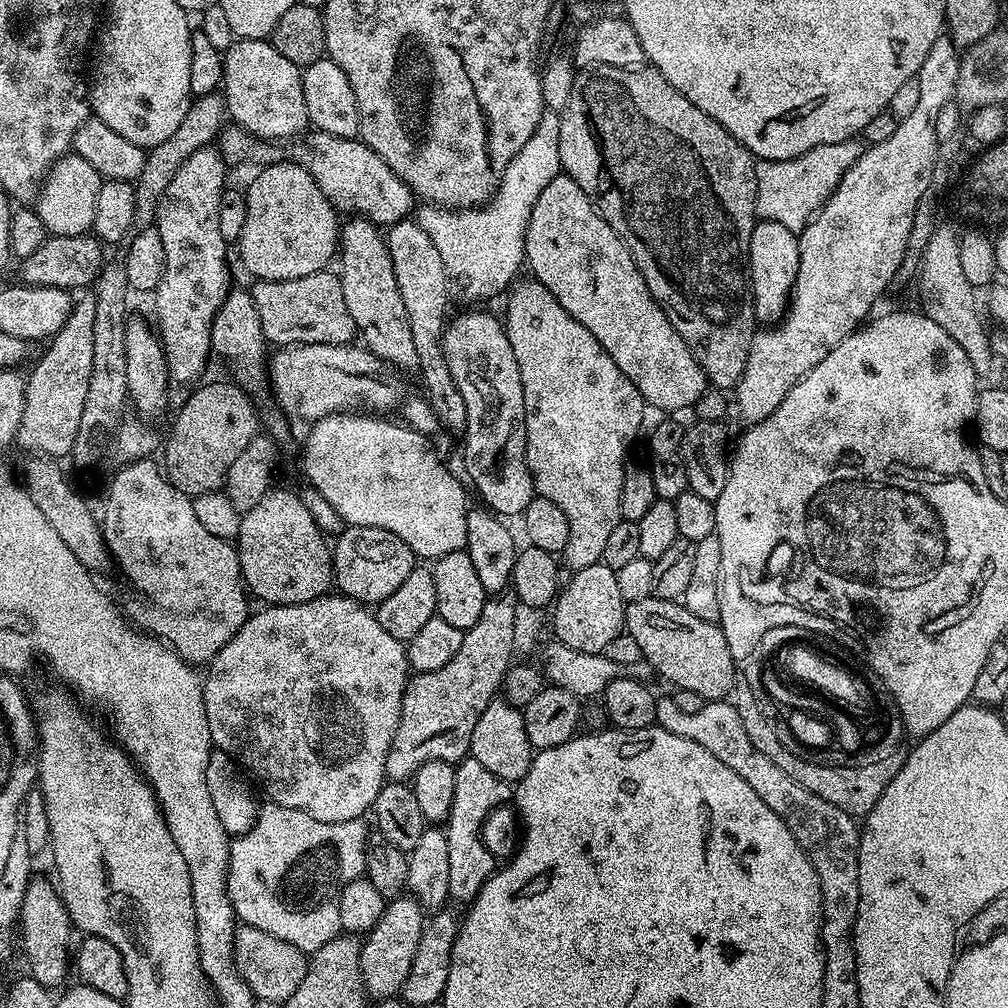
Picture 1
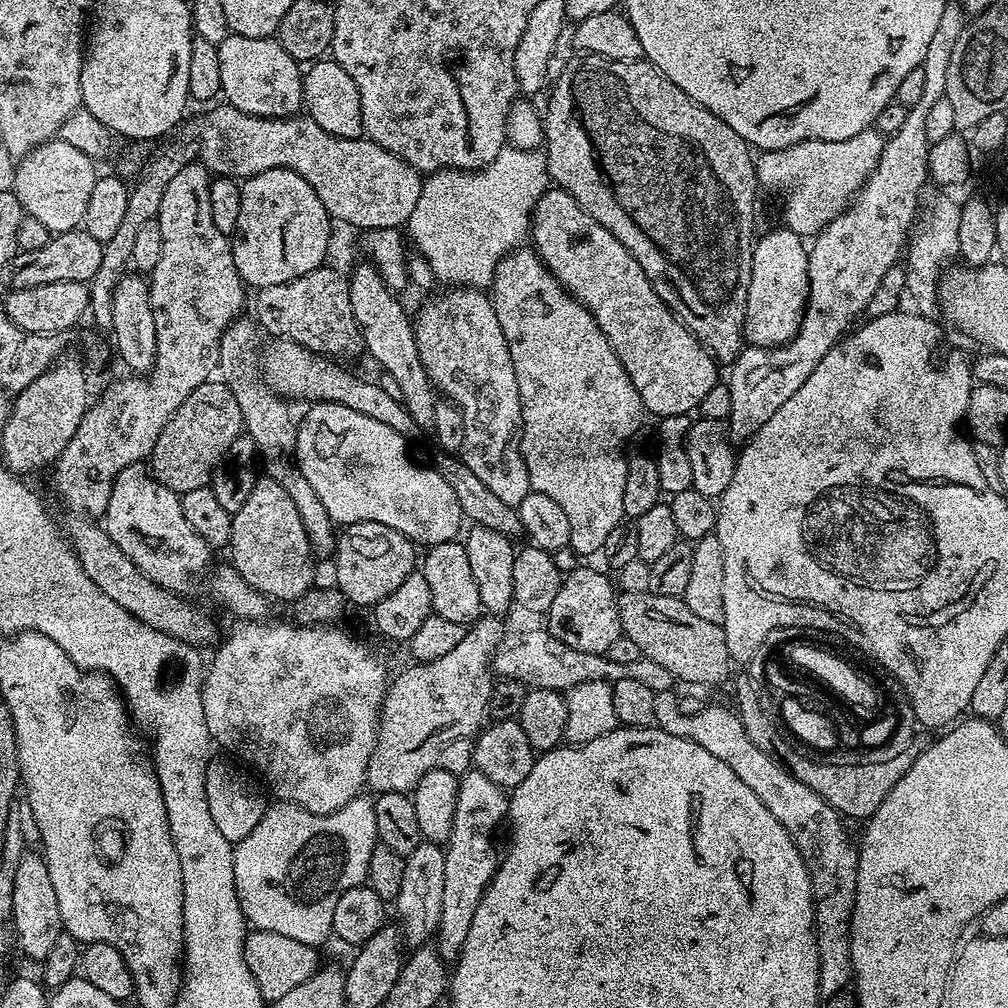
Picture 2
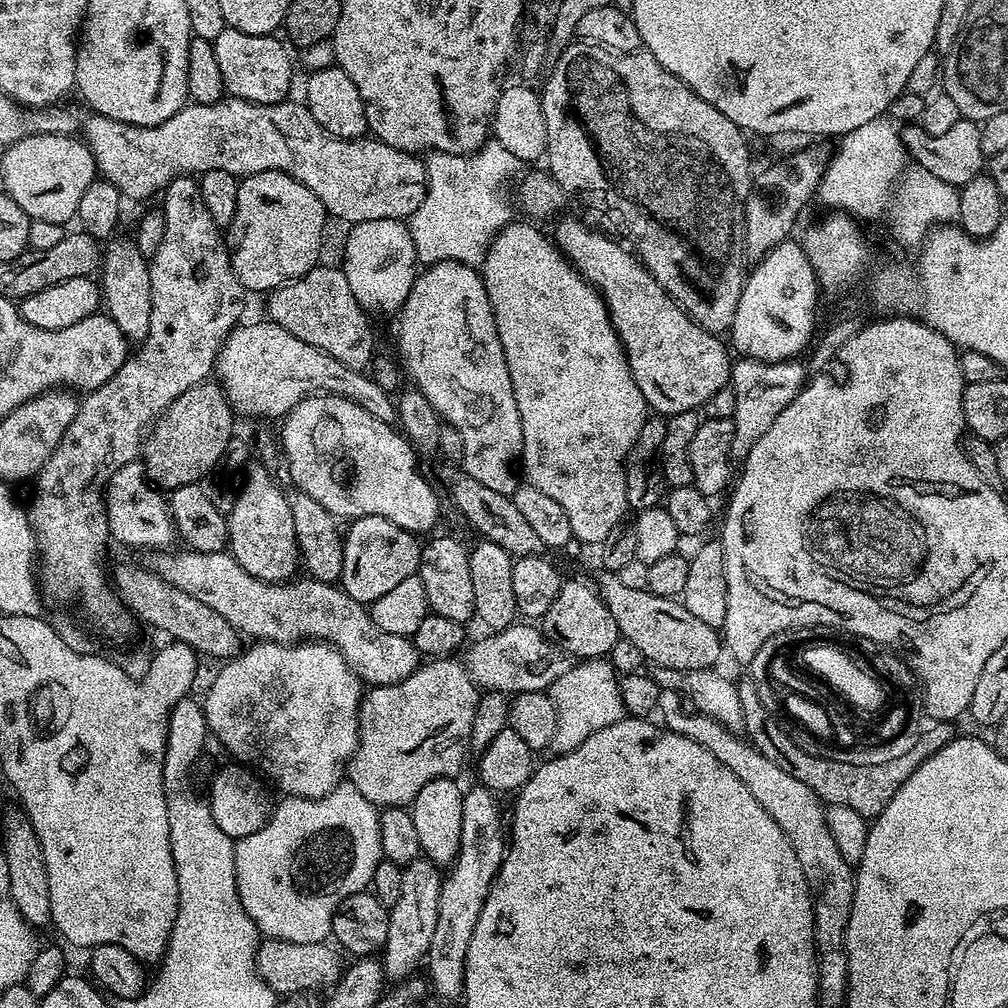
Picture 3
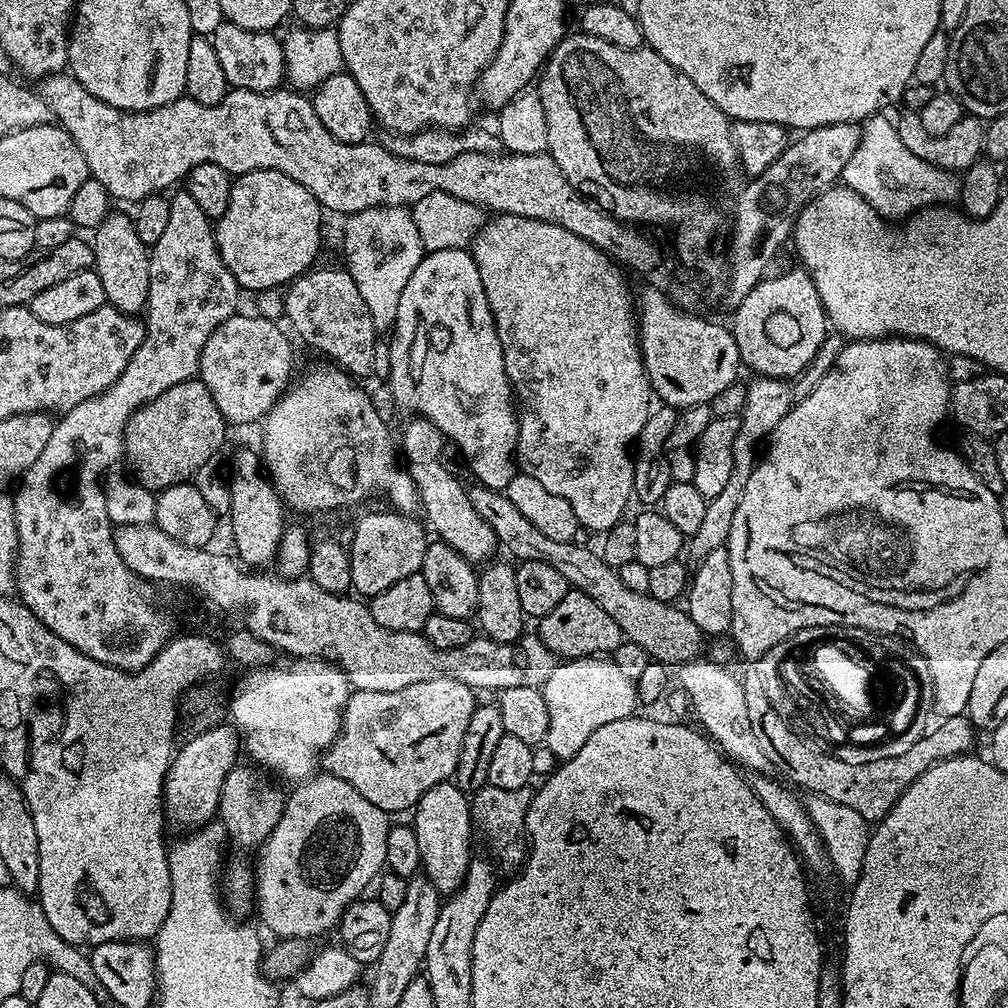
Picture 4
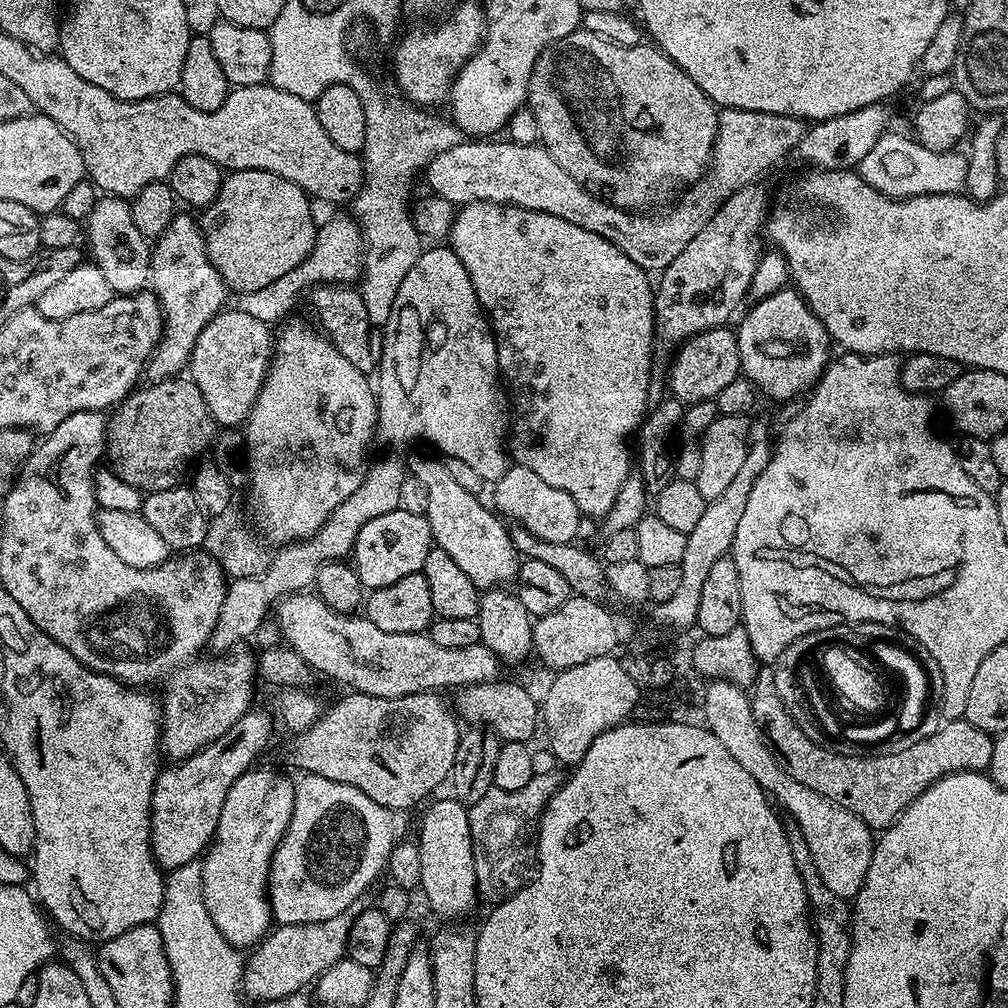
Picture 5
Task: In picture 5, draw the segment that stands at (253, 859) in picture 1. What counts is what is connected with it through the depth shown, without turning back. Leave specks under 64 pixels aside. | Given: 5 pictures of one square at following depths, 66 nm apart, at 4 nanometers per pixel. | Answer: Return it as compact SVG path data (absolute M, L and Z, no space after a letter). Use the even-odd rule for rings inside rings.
M307 774L301 775L299 778L301 780L295 781L294 814L290 818L290 826L274 854L272 869L268 875L268 903L272 906L272 919L277 925L326 922L326 918L334 918L338 914L342 914L342 910L346 910L350 906L350 902L354 902L359 896L363 896L369 891L367 888L375 882L376 875L385 871L388 855L394 843L394 837L392 837L393 813L389 809L378 806L374 802L374 798L366 798L366 794L362 794L362 790L358 790L354 786L346 786L346 782L330 782L330 778Z

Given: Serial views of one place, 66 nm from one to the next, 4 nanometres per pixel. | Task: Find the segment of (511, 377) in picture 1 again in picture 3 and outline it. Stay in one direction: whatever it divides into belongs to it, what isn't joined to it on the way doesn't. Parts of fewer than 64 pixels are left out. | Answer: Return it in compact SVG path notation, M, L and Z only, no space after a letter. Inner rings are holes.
M454 260L439 261L436 264L427 265L417 275L404 307L398 313L398 319L400 319L400 356L398 355L398 360L406 376L408 374L409 378L416 383L413 384L415 391L420 392L428 399L430 406L434 406L434 410L440 415L440 419L445 425L460 429L464 443L463 463L470 469L472 476L482 482L482 485L486 486L487 489L511 496L518 487L518 461L522 450L522 418L518 414L518 402L514 398L514 386L510 382L510 370L506 366L506 354L502 350L502 342L498 338L498 326L494 322L494 314L490 306L490 298L486 294L483 275L475 267L460 264Z

